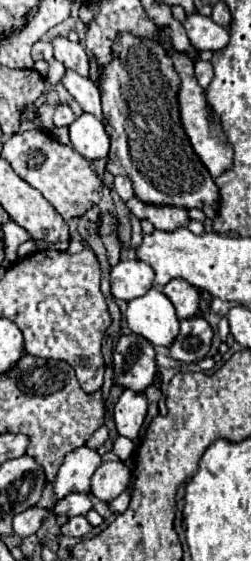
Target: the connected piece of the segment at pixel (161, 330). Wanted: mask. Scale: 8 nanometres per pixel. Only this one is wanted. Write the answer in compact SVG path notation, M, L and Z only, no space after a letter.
M150 288L144 296L128 302L128 328L144 336L154 346L170 346L178 336L178 316L172 302L158 288Z

